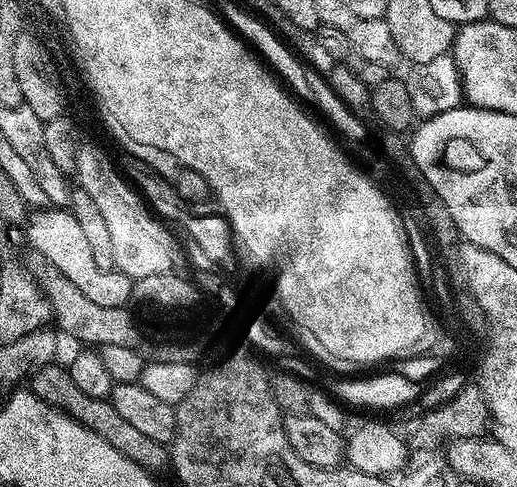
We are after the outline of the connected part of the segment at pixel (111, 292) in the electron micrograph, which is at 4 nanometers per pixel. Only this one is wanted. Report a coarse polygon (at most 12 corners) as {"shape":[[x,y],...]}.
{"shape":[[70,210],[29,211],[29,246],[98,306],[129,303],[131,277],[94,262]]}

